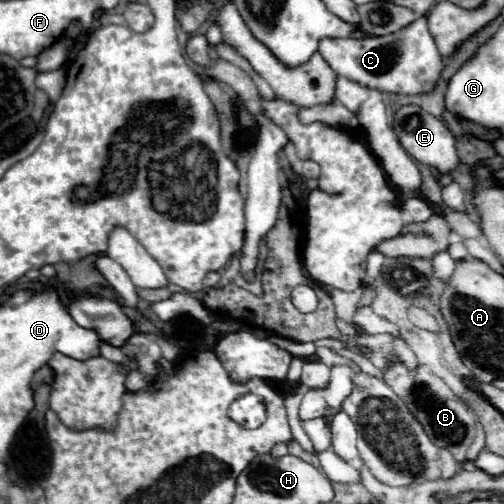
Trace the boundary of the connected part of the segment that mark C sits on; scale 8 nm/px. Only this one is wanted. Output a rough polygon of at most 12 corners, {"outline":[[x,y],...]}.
{"outline":[[428,15],[382,37],[322,39],[358,85],[430,93],[444,71]]}

